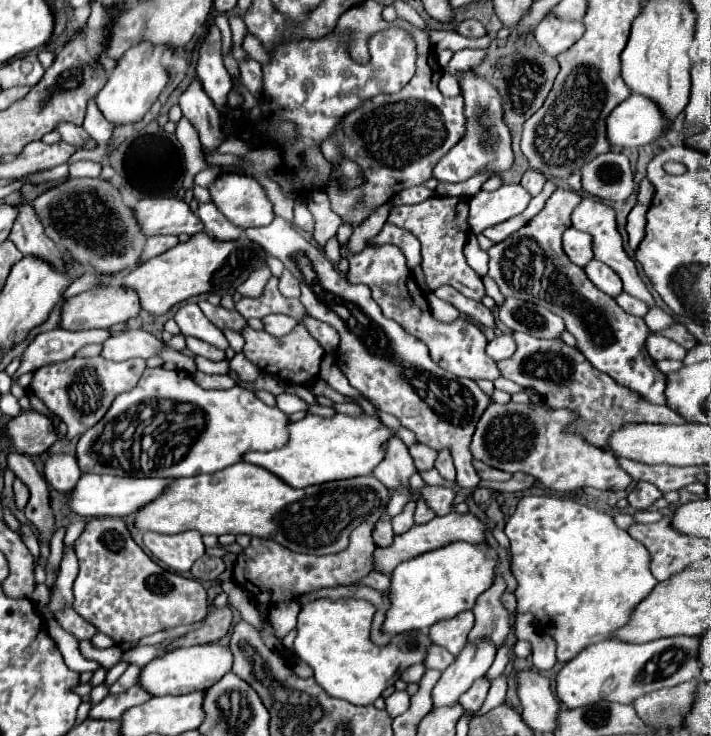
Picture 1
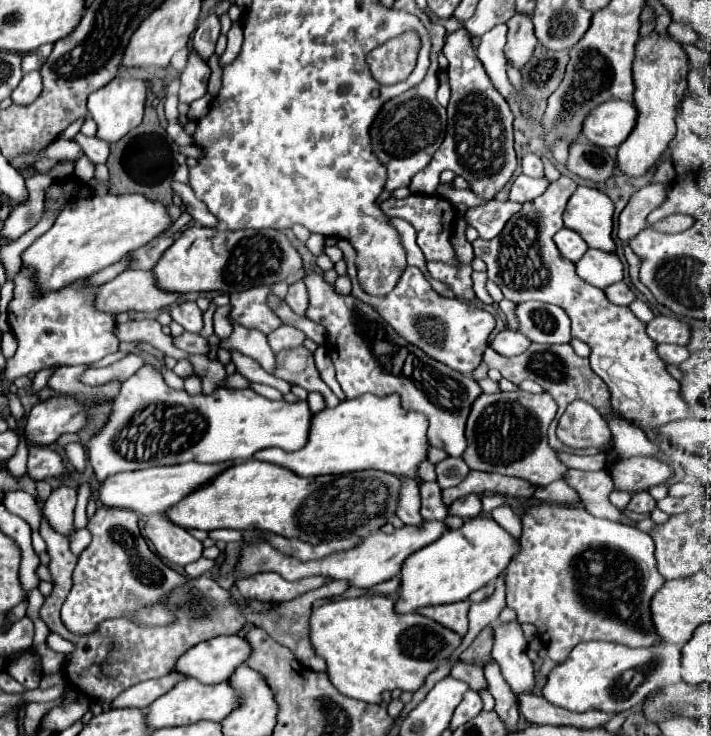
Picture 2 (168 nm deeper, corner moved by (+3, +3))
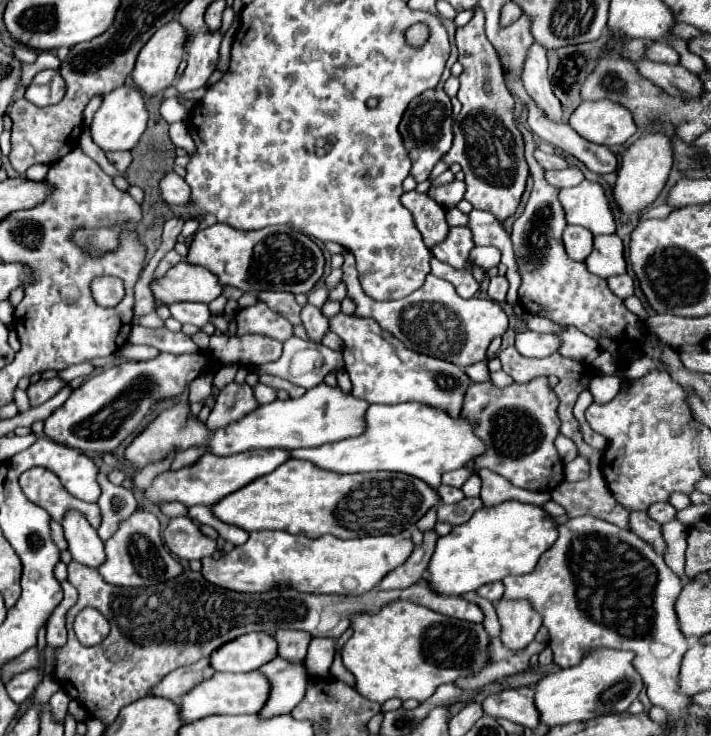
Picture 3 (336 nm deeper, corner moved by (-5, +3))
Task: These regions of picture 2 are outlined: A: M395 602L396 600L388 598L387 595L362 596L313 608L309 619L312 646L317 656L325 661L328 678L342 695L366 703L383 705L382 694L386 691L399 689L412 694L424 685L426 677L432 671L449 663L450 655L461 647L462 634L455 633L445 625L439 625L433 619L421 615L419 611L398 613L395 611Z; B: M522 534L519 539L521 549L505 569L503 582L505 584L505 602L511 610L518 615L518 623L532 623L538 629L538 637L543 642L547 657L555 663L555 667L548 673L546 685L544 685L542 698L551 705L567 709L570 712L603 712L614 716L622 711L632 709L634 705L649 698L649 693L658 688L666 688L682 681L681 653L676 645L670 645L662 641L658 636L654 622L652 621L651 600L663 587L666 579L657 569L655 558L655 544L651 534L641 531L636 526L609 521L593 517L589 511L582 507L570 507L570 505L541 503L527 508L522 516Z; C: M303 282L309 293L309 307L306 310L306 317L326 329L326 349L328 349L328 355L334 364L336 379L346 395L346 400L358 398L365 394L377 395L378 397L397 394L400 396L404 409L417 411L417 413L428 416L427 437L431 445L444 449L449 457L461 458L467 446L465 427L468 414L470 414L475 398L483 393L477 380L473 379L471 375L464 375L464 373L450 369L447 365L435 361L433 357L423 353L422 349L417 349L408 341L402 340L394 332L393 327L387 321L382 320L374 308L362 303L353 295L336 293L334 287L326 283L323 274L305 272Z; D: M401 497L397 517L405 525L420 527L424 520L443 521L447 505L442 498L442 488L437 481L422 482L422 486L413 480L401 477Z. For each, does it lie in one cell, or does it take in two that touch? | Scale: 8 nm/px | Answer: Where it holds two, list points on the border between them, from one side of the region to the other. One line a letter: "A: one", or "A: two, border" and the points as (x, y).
A: one
B: two, border (663, 642), (632, 647), (611, 641), (586, 640), (580, 642), (564, 660), (555, 664)
C: one
D: two, border (419, 486), (419, 512), (424, 519)

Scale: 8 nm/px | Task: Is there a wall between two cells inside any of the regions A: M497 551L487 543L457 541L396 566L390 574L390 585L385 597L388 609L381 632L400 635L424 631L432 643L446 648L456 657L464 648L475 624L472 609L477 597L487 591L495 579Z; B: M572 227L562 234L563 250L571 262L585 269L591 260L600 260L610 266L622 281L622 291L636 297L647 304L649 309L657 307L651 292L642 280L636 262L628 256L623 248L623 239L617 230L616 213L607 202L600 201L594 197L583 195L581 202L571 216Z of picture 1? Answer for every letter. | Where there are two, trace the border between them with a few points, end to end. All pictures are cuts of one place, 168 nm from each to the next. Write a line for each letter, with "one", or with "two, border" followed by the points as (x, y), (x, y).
A: two, border (471, 610), (468, 609), (451, 618), (442, 619), (426, 631)
B: two, border (572, 227), (586, 231), (592, 237), (594, 258)

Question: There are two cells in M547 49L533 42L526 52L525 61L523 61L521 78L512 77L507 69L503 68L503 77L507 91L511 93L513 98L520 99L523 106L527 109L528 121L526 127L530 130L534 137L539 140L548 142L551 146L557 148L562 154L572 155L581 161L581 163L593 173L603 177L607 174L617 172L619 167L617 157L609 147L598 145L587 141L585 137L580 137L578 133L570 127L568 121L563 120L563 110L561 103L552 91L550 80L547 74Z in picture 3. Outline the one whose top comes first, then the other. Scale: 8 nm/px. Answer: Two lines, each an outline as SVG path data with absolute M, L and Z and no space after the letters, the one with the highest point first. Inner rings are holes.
M533 42L523 61L521 80L530 98L554 122L563 121L561 103L552 91L547 74L547 49Z
M503 68L503 77L507 91L511 93L513 98L520 99L523 106L527 109L528 121L526 127L532 132L534 137L539 138L541 141L548 142L551 146L557 148L558 152L564 155L572 155L572 157L581 161L586 168L601 177L617 172L617 167L619 167L618 160L615 154L610 151L609 147L592 143L587 141L585 137L580 137L580 135L570 127L570 124L568 124L568 121L566 120L561 121L560 123L550 120L547 115L540 110L537 103L530 98L530 95L528 95L526 88L524 88L521 79L512 77L505 68Z

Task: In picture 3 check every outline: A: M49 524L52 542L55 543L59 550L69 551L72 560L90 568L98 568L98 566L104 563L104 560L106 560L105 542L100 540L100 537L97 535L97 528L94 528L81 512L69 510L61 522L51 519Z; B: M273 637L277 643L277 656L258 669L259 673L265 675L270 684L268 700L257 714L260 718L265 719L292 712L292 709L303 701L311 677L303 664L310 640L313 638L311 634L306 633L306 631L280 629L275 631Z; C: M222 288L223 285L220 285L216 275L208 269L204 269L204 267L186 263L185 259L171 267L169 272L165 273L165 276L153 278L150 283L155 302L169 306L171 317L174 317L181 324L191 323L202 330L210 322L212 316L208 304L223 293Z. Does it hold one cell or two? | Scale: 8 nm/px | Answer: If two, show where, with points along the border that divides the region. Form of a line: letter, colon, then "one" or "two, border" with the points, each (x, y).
A: two, border (61, 522), (63, 536), (67, 549)
B: two, border (277, 656), (290, 661), (302, 664)
C: two, border (207, 304), (198, 301), (183, 301), (174, 302), (169, 306)

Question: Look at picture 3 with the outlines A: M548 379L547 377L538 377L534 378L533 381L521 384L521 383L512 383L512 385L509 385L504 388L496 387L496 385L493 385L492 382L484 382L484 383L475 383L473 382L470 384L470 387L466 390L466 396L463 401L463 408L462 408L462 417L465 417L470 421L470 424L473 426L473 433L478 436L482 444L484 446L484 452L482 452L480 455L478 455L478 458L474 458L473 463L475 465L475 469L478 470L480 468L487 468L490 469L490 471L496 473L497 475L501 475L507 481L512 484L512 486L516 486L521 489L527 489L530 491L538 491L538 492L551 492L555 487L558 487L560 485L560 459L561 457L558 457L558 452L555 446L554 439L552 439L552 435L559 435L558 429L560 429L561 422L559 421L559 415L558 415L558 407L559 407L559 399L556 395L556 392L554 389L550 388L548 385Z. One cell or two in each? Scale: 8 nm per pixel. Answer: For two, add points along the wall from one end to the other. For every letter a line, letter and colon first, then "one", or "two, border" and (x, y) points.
A: one

